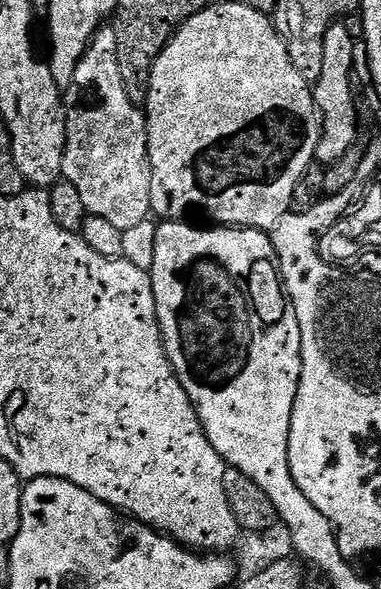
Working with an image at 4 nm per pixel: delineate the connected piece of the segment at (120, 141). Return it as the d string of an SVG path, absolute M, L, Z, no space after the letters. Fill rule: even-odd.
M101 26L96 31L83 58L74 70L72 83L66 88L66 150L62 158L63 179L70 181L74 190L82 197L85 213L106 218L120 232L138 226L138 222L149 219L152 212L150 202L150 178L152 167L148 161L148 121L145 113L136 109L133 97L124 85L122 70L118 66L118 42L112 26Z

